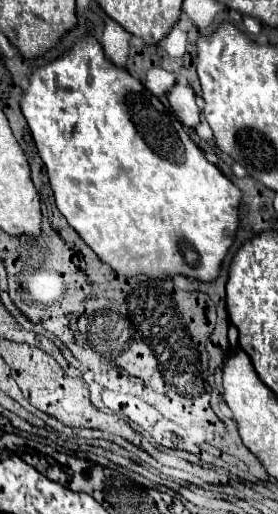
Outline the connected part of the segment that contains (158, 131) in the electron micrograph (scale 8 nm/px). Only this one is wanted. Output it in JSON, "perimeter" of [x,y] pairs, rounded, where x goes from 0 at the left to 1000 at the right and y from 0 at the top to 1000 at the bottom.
{"perimeter":[[[335,68],[291,72],[234,107],[205,111],[198,119],[155,126],[140,138],[112,142],[104,169],[76,189],[76,216],[104,239],[104,251],[119,259],[133,294],[169,325],[176,340],[176,360],[198,375],[205,407],[227,414],[241,434],[291,457],[291,465],[349,492],[349,500],[399,516],[421,531],[478,539],[478,535],[536,535],[536,539],[608,539],[608,535],[665,535],[723,547],[766,547],[788,535],[788,519],[802,500],[817,496],[831,473],[838,473],[838,453],[853,446],[860,430],[860,391],[867,375],[860,368],[766,321],[737,309],[723,290],[680,270],[680,263],[658,255],[658,243],[637,235],[637,228],[594,212],[594,204],[558,189],[536,185],[522,165],[500,154],[478,154],[457,134],[406,126],[349,76]]]}

